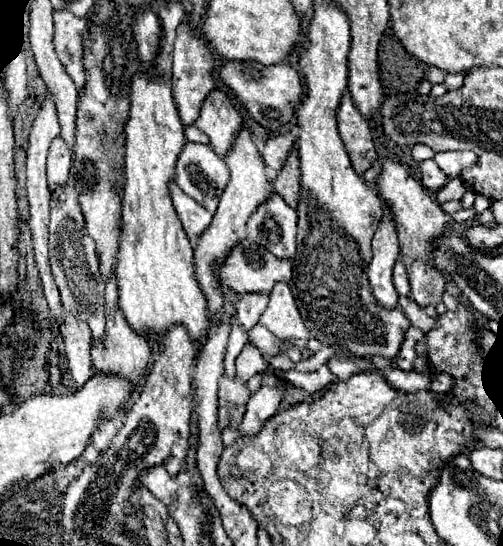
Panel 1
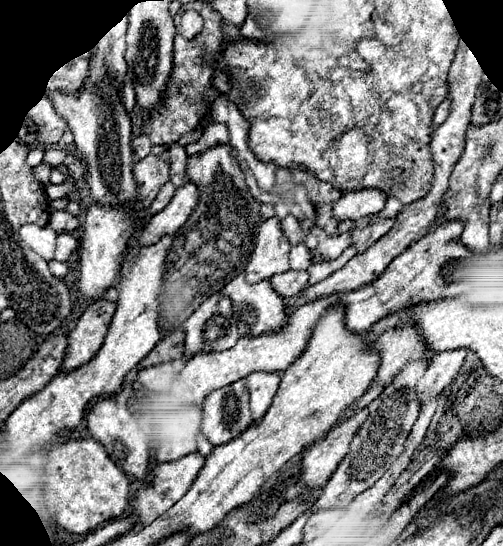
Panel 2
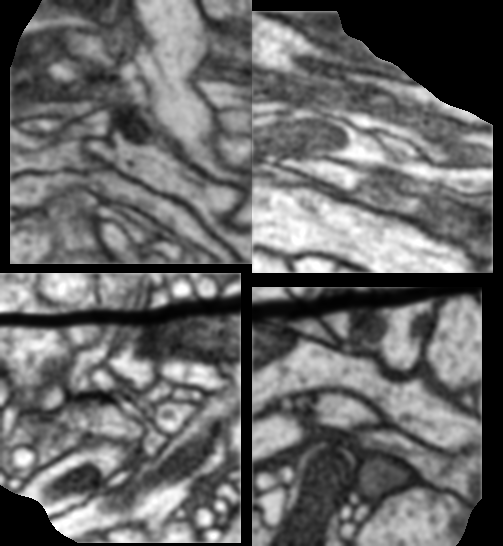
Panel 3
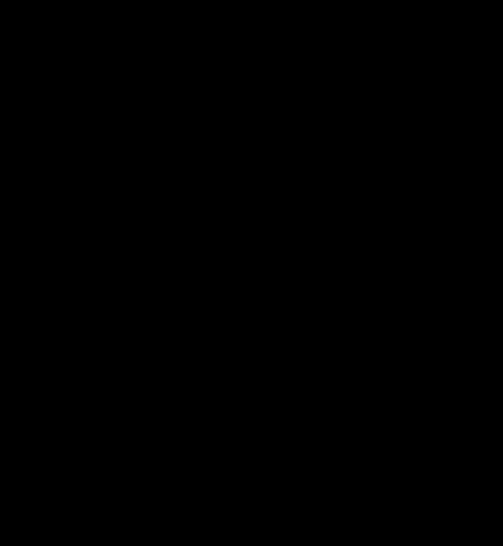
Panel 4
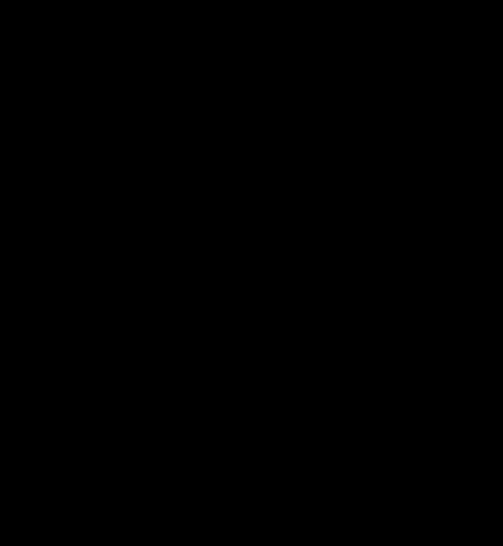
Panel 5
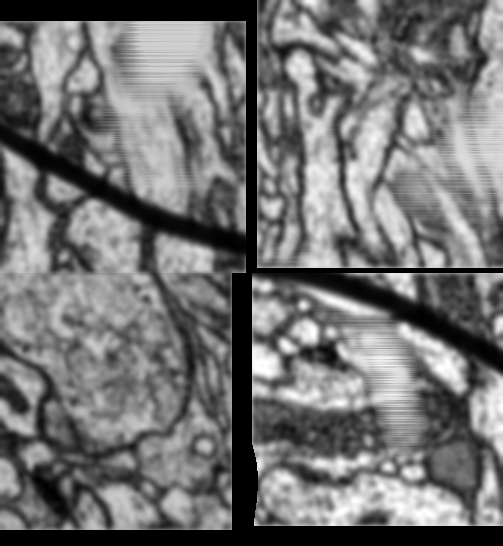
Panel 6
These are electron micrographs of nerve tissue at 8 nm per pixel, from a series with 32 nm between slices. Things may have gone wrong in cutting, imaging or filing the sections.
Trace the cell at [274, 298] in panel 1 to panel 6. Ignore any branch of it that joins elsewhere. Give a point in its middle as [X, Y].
[203, 515]

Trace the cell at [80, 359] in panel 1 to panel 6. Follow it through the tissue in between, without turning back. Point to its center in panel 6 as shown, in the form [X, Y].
[414, 122]

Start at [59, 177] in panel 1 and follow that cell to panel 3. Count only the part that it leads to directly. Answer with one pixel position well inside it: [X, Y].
[401, 148]

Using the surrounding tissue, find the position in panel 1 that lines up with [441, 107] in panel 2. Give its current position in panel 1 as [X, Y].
[270, 542]

